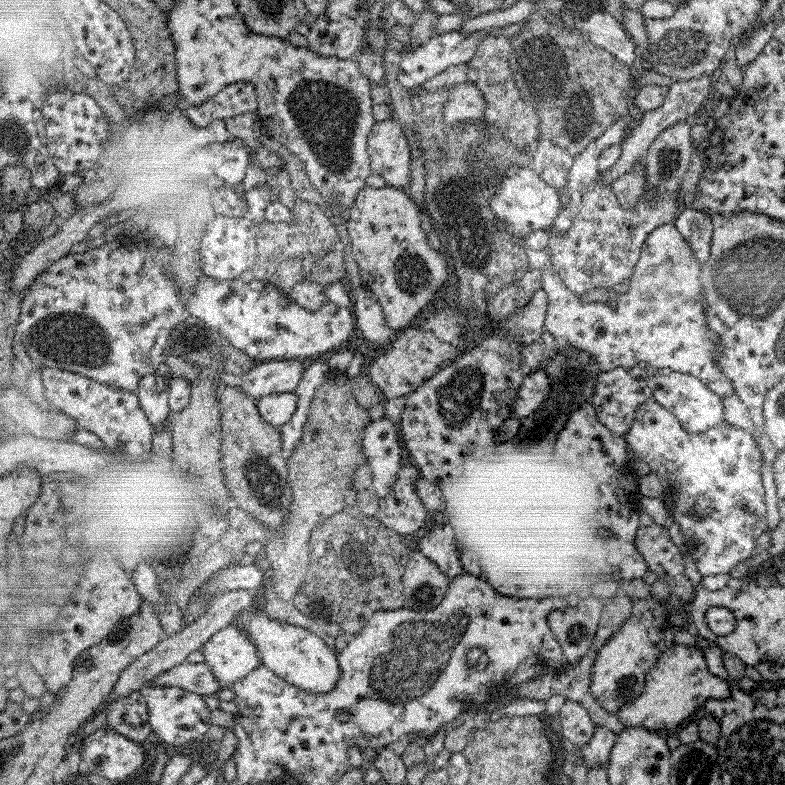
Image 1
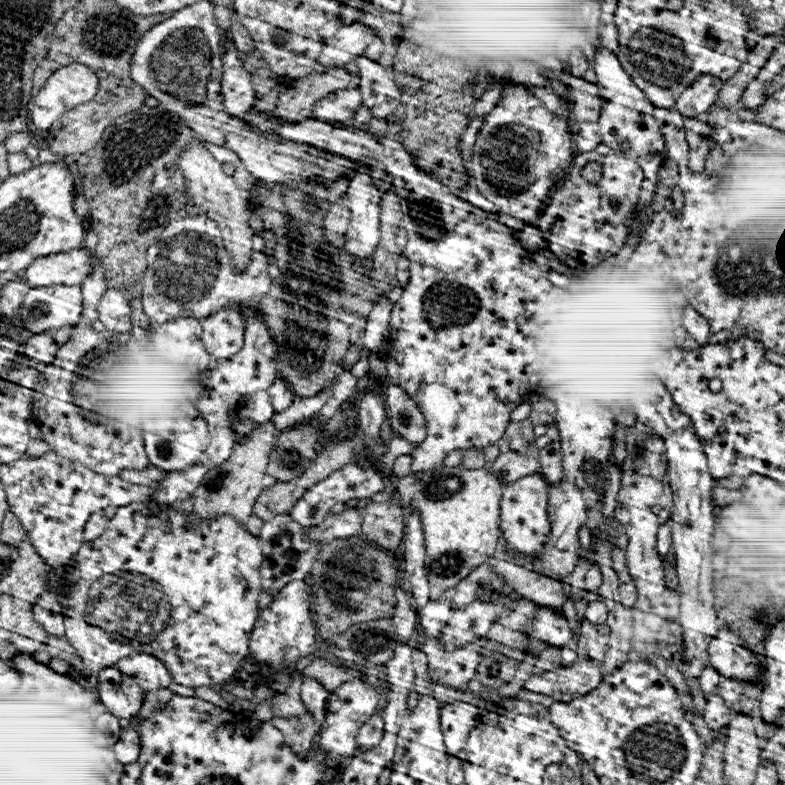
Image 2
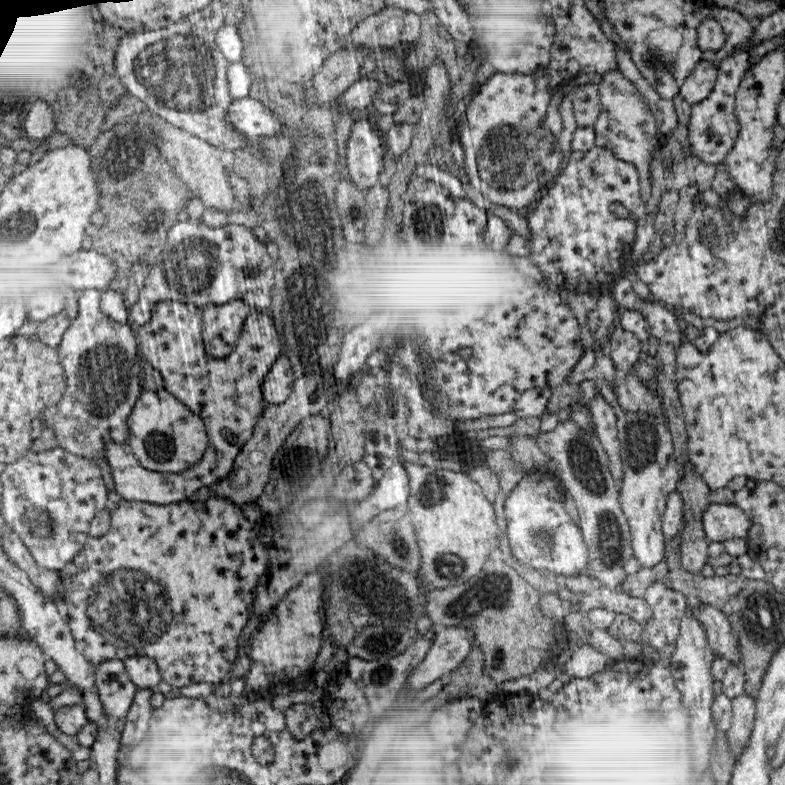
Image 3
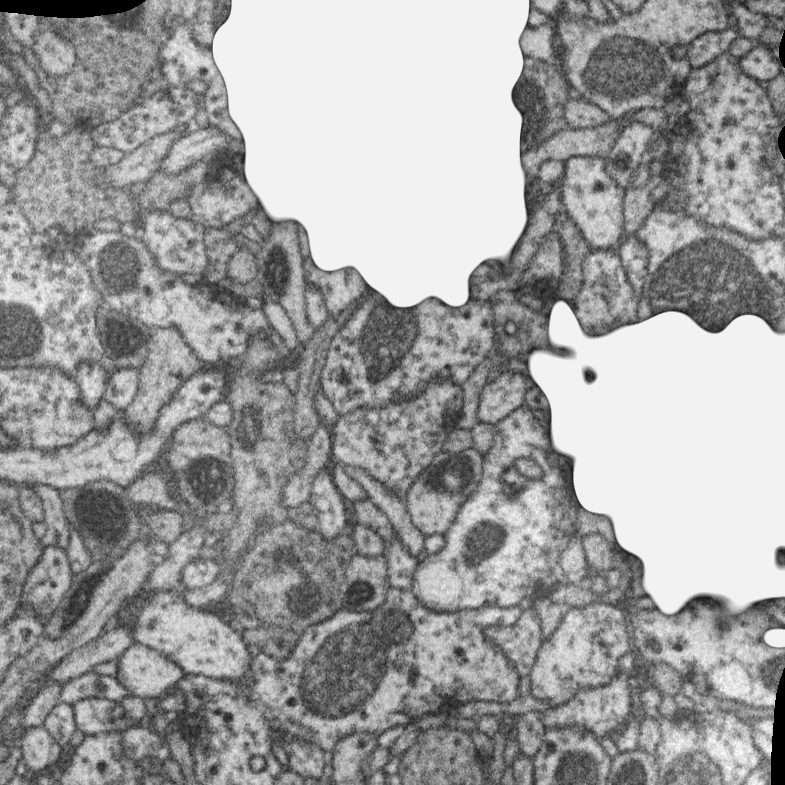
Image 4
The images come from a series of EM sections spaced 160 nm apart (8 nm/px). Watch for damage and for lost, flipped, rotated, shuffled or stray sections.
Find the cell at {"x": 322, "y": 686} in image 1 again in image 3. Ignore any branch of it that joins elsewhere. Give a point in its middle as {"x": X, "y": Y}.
{"x": 175, "y": 583}

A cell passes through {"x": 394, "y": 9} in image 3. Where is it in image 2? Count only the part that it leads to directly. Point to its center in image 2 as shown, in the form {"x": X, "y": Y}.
{"x": 351, "y": 41}

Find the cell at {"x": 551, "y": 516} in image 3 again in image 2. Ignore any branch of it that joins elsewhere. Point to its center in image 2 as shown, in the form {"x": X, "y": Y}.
{"x": 524, "y": 508}

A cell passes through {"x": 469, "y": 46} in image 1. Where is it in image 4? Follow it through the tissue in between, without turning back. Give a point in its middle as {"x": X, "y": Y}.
{"x": 539, "y": 43}

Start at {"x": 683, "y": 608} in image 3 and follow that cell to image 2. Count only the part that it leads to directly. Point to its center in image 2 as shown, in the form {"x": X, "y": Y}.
{"x": 645, "y": 503}

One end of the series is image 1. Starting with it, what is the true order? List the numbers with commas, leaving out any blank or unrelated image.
1, 4, 2, 3

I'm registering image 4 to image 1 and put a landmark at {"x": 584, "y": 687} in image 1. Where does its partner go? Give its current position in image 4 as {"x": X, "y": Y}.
{"x": 518, "y": 702}

